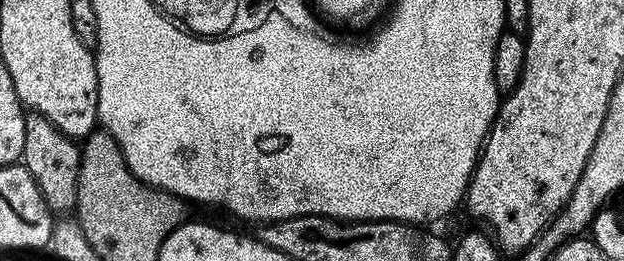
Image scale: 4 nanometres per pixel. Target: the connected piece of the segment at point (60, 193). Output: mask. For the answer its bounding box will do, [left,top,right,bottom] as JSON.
[20,111,82,215]

